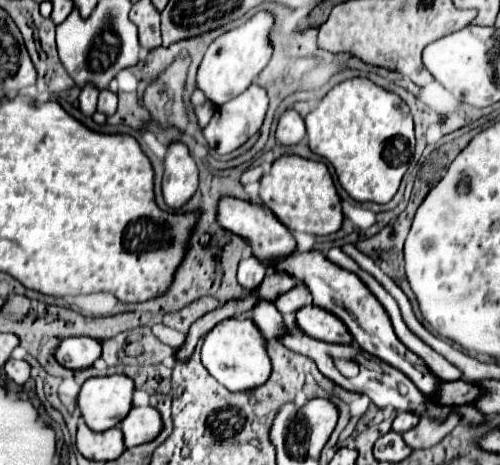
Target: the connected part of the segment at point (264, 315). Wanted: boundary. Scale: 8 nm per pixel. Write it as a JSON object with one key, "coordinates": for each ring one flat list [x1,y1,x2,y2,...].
{"coordinates":[[258,300,252,308,252,322,256,324,256,328,260,330,260,334,264,336,264,340,280,340,282,336,286,336,290,330,286,326,286,322,282,320,280,312,276,310,276,306,268,300]]}

